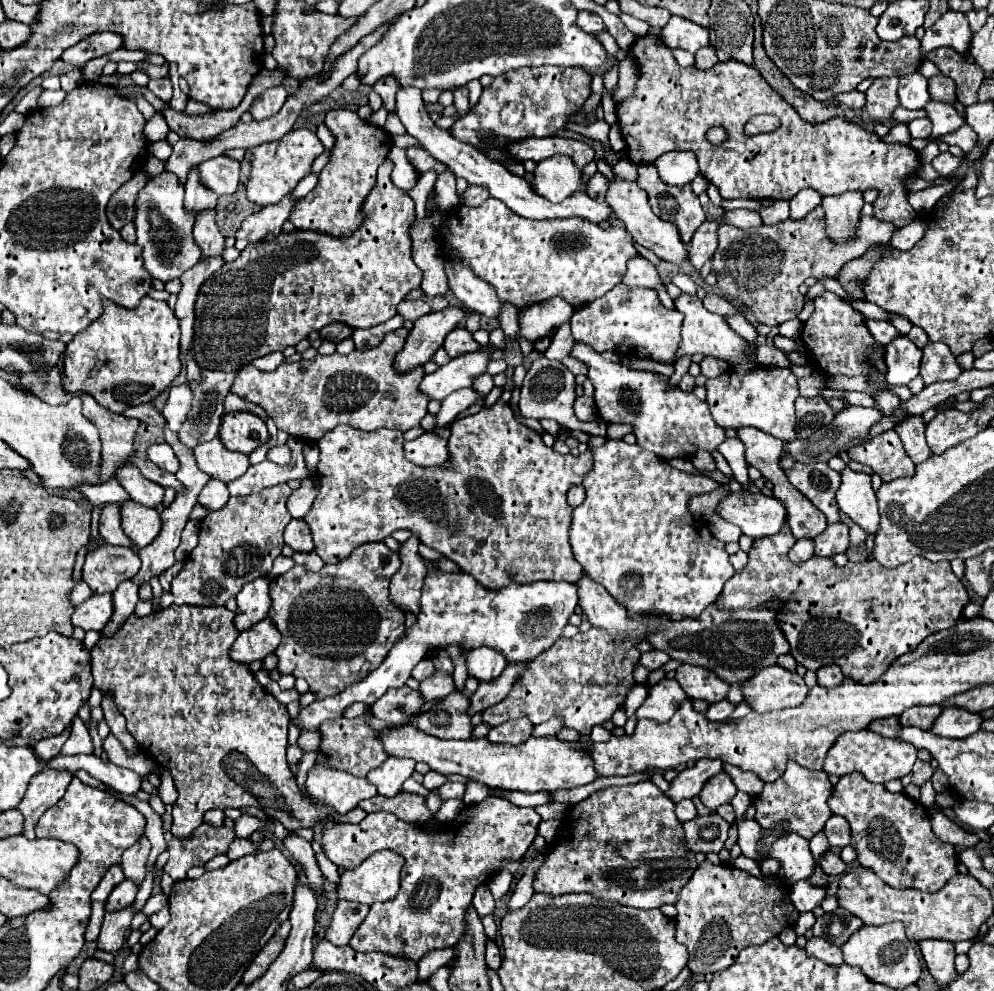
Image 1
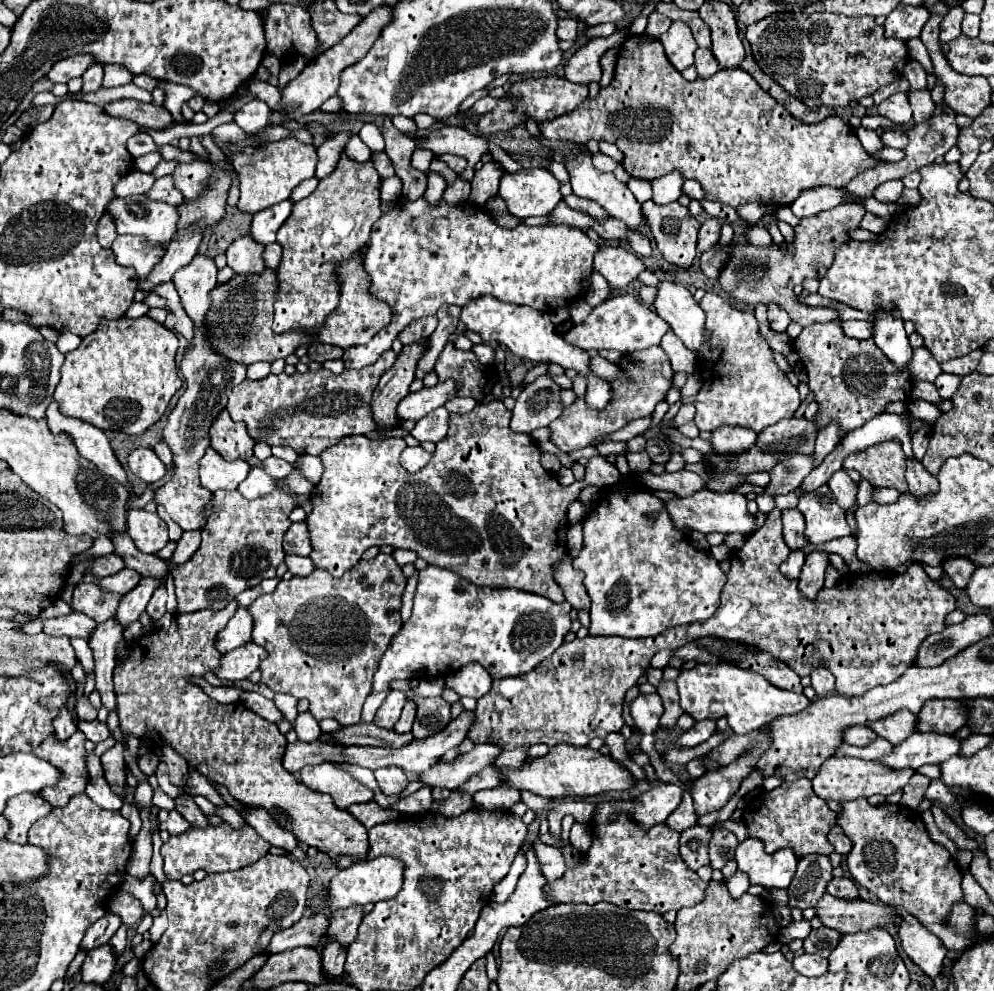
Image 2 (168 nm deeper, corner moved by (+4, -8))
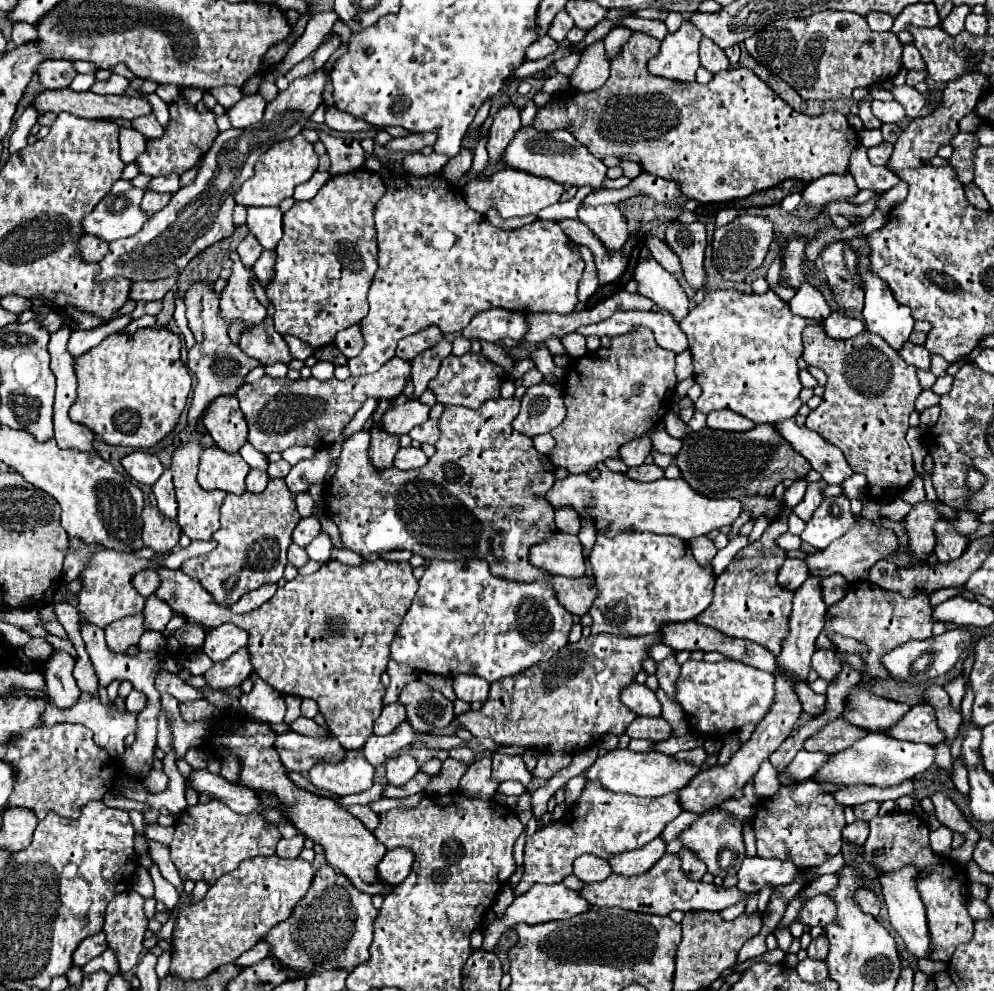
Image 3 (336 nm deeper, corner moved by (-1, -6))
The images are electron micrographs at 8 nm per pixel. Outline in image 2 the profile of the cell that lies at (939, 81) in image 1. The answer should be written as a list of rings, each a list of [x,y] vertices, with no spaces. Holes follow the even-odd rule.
[[[909,60],[903,76],[909,80],[911,90],[927,90],[927,72],[923,70],[923,66],[917,60]]]

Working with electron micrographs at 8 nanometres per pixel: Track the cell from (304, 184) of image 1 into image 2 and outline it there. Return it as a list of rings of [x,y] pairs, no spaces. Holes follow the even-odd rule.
[[[285,200],[283,204],[275,204],[275,208],[265,208],[263,212],[257,212],[253,216],[251,230],[249,230],[253,240],[257,240],[259,244],[265,244],[265,246],[275,242],[275,234],[277,234],[279,226],[289,218],[291,208],[293,208],[293,202]]]

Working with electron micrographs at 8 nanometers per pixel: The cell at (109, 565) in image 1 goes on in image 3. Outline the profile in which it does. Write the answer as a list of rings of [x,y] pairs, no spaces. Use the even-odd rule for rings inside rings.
[[[144,570],[144,572],[140,572],[140,574],[134,576],[132,584],[134,584],[134,588],[136,588],[144,598],[148,598],[148,596],[152,596],[152,594],[158,590],[158,586],[160,586],[160,576],[158,576],[156,572],[152,572],[152,570]]]

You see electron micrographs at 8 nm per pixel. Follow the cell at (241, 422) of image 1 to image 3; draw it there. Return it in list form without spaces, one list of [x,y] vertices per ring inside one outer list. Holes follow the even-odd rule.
[[[236,396],[214,398],[208,412],[202,418],[206,430],[214,438],[216,446],[226,452],[238,452],[248,436],[246,420],[238,408]]]

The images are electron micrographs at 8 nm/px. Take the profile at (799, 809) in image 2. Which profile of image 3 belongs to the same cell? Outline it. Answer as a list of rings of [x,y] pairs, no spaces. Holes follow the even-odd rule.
[[[806,780],[794,786],[794,790],[782,788],[776,796],[758,804],[754,816],[754,834],[760,858],[790,860],[800,872],[806,872],[840,852],[842,828],[846,826],[844,806],[840,806],[832,796],[820,792],[822,790],[816,786],[816,782]]]

